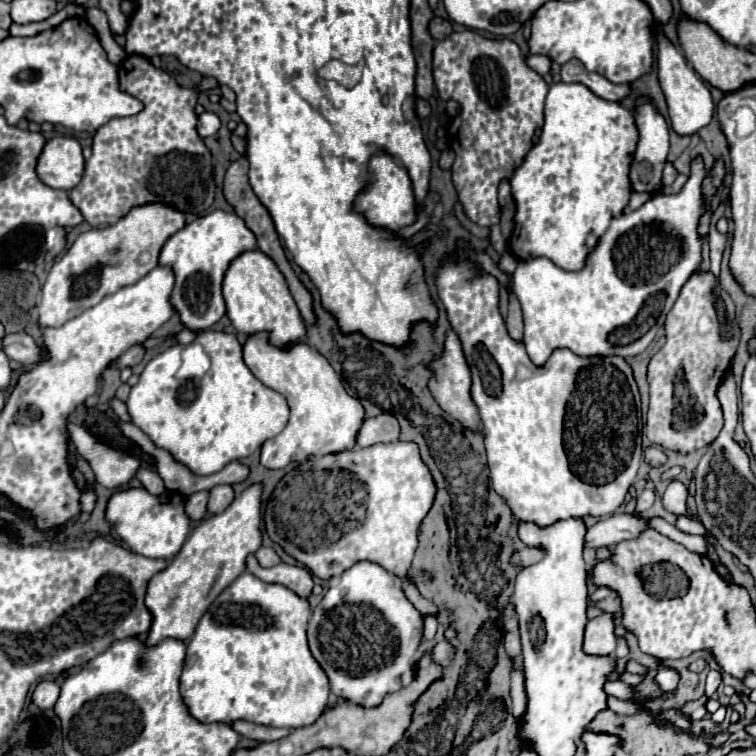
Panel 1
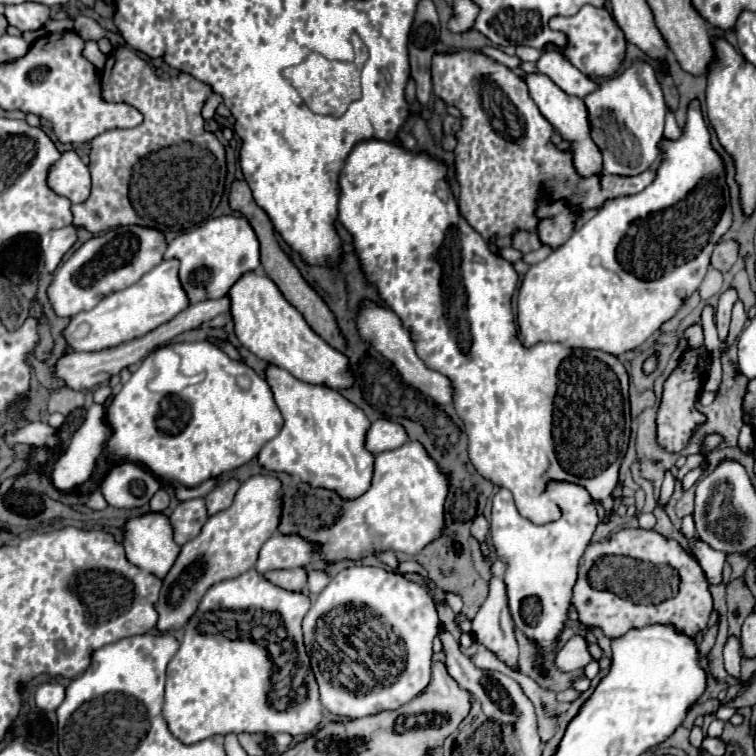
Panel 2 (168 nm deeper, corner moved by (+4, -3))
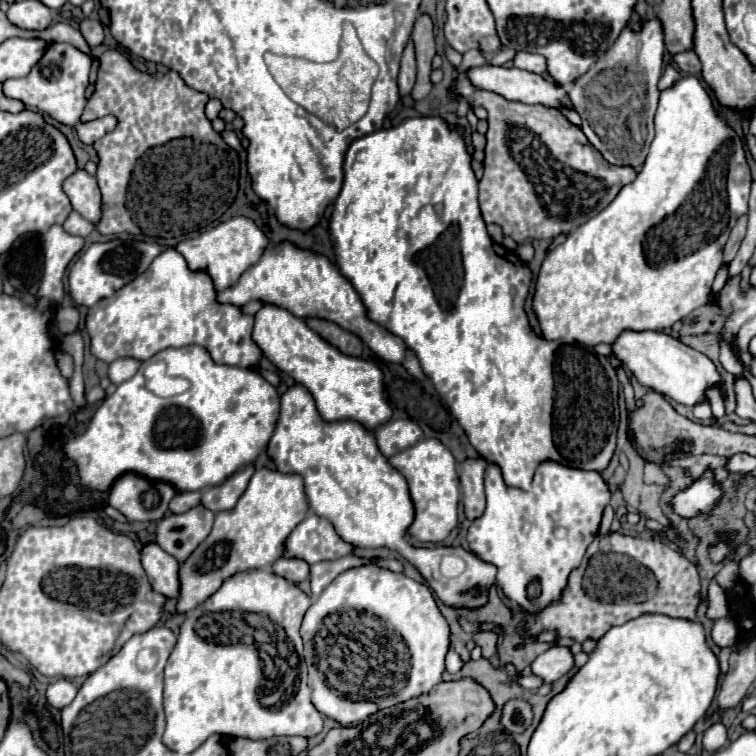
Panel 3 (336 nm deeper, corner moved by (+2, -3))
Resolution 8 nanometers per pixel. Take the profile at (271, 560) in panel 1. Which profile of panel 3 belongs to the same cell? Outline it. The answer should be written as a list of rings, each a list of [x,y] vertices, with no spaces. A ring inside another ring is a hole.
[[[310,513],[286,539],[286,553],[304,559],[306,563],[332,561],[348,555],[354,547],[344,543],[340,535],[336,535],[332,523],[328,519]]]

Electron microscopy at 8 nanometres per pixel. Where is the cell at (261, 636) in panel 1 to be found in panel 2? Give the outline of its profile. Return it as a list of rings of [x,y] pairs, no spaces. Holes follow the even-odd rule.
[[[256,569],[212,585],[184,629],[178,653],[168,663],[164,717],[174,737],[182,743],[198,743],[218,733],[290,733],[292,737],[314,733],[322,721],[314,673],[308,673],[308,697],[302,703],[288,707],[286,711],[274,709],[268,703],[272,659],[264,645],[246,635],[252,633],[248,611],[278,613],[286,633],[294,639],[296,653],[302,663],[308,663],[302,643],[302,619],[308,609],[310,599],[306,595],[282,591],[282,587],[264,579]]]

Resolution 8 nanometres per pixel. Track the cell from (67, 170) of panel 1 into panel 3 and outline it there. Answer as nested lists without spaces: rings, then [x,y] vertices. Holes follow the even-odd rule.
[[[78,169],[64,181],[64,193],[70,197],[72,209],[90,223],[98,223],[102,215],[102,195],[98,183],[84,169]]]

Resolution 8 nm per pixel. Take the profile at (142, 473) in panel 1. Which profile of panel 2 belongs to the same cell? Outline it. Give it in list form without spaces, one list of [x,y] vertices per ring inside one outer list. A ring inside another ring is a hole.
[[[158,489],[150,499],[152,511],[164,511],[164,509],[168,509],[168,505],[170,505],[170,495],[164,489]]]

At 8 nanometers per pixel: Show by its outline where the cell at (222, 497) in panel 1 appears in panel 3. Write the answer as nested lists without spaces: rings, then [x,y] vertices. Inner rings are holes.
[[[248,465],[240,469],[236,475],[228,477],[222,485],[208,487],[206,491],[202,491],[202,505],[214,513],[232,509],[236,501],[242,497],[242,493],[246,491],[252,473],[254,473],[254,465]]]

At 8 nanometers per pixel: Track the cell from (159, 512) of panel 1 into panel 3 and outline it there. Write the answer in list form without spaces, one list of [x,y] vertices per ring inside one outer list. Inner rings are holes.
[[[150,543],[142,549],[142,567],[148,575],[152,589],[166,599],[176,599],[180,595],[180,577],[178,563],[166,551],[160,551],[156,543]]]

